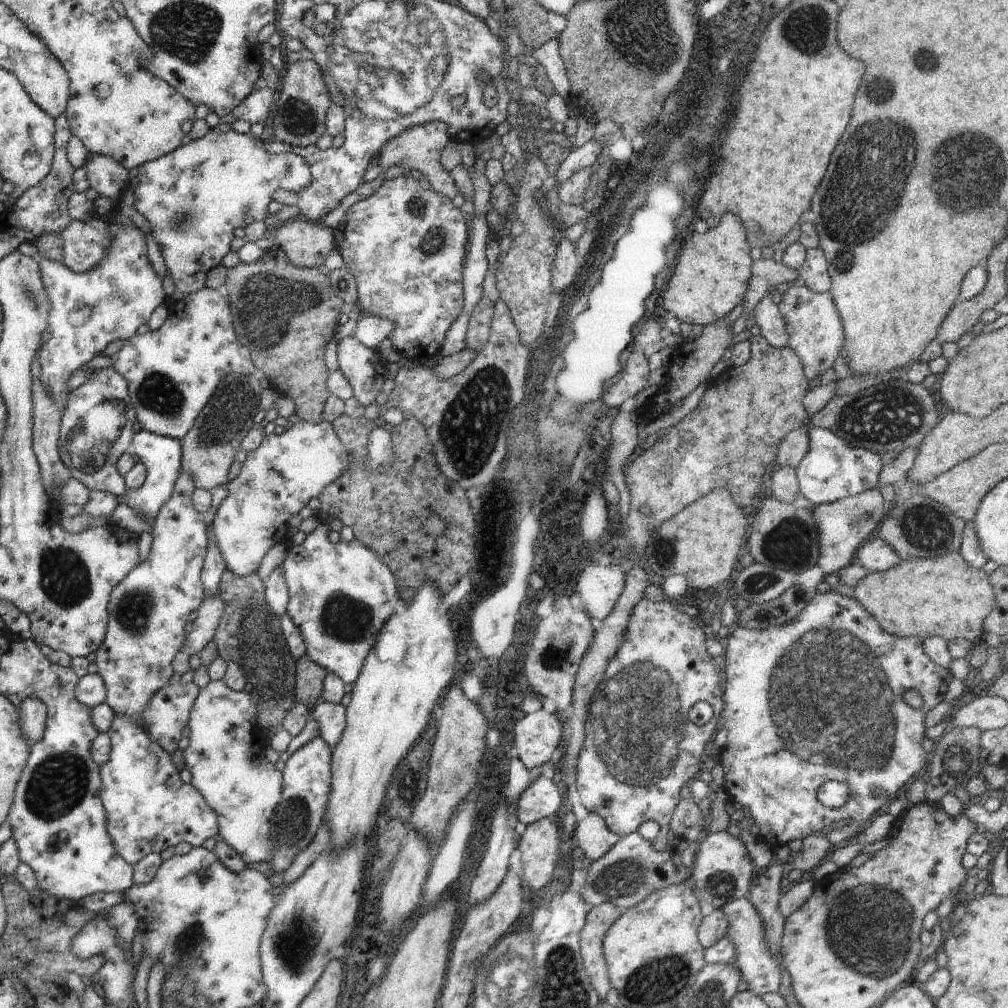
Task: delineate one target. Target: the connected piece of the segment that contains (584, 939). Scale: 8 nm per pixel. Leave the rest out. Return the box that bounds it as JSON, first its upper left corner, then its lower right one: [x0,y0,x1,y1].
[580,902,622,1000]

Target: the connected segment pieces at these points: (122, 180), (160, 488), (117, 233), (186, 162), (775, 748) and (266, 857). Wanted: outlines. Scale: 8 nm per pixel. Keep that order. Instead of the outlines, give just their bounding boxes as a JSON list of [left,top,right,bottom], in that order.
[[83,153,129,198],[116,430,181,528],[32,208,167,410],[134,129,311,297],[720,591,953,852],[183,681,283,867]]

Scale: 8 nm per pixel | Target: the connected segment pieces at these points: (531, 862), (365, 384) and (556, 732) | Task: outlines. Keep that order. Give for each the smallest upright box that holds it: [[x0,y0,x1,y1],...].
[[518,818,560,890],[337,337,386,406],[514,709,562,770]]

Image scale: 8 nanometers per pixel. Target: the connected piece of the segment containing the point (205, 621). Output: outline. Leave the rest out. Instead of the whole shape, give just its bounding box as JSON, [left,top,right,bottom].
[172,595,225,675]

